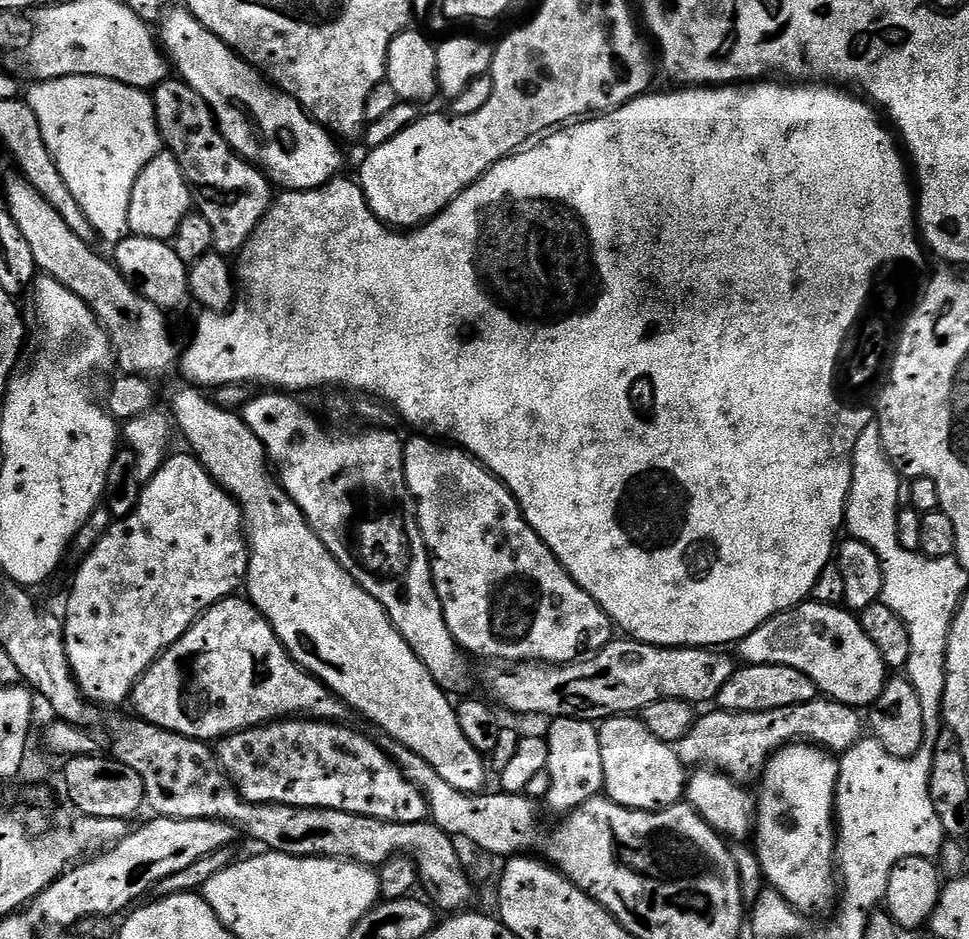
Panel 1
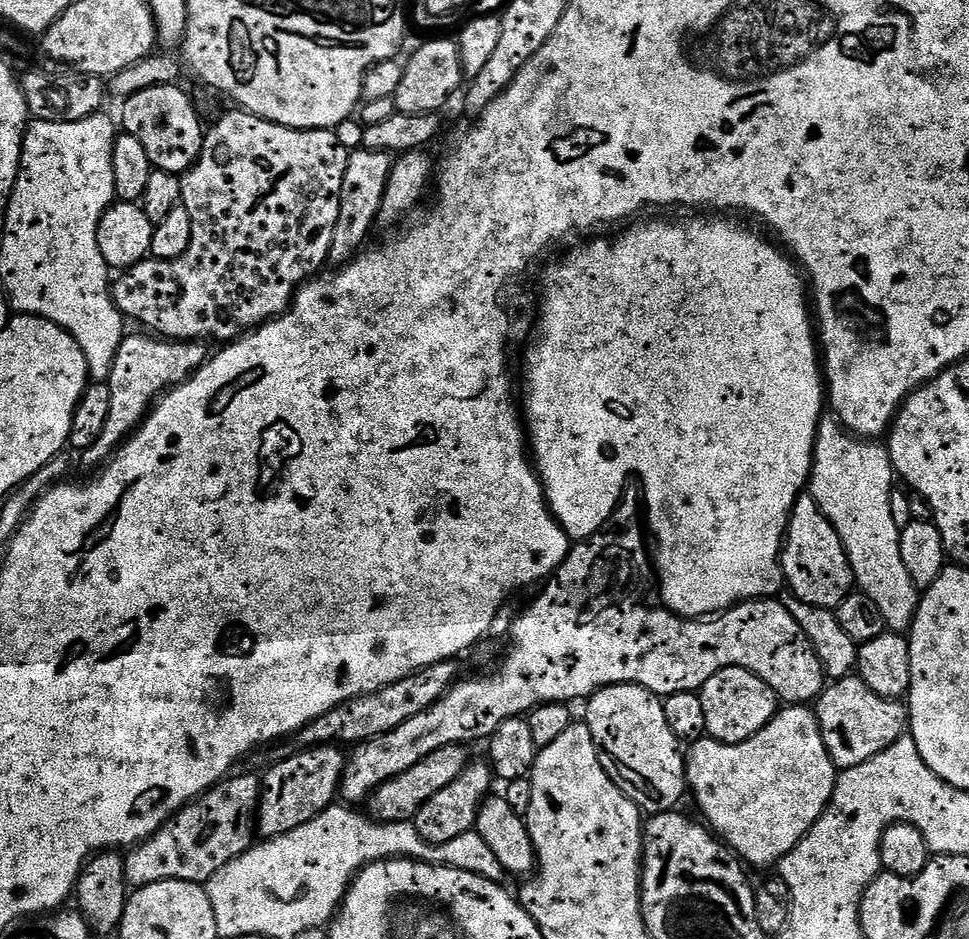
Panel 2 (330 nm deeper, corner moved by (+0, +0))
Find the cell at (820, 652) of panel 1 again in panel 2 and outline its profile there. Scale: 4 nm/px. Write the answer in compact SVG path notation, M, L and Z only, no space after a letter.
M625 499L620 507L613 512L612 519L607 527L597 532L595 536L591 536L590 539L582 540L571 545L568 557L564 559L560 569L543 585L543 588L545 587L544 593L533 602L532 608L526 609L513 622L512 645L508 648L508 657L493 672L488 672L485 676L472 676L469 680L462 681L461 684L460 681L453 683L452 689L437 704L430 706L426 710L422 710L422 714L414 714L414 718L410 718L406 722L402 722L402 726L390 730L390 734L382 734L376 740L367 740L365 744L355 745L351 749L344 766L344 777L340 779L339 795L341 797L345 796L348 799L345 801L349 805L363 805L371 797L372 793L377 792L386 782L390 782L398 774L410 770L410 766L418 766L418 762L422 762L422 758L426 758L426 754L434 754L434 750L438 750L442 746L450 746L451 744L472 746L475 740L480 740L480 742L487 741L488 737L494 734L494 730L498 730L498 726L502 726L502 722L506 722L506 718L514 718L515 716L527 717L528 713L534 711L540 704L568 704L569 702L573 702L572 700L580 699L580 701L583 701L585 698L594 695L599 688L605 688L611 684L637 684L646 690L656 693L661 698L667 698L679 692L699 693L701 686L710 678L714 678L714 674L718 674L718 670L745 668L754 674L758 674L758 678L762 678L767 682L776 691L777 696L780 697L785 705L804 706L809 702L815 701L826 687L824 667L814 650L814 646L810 642L810 638L806 638L802 626L798 626L798 622L794 622L794 618L784 608L783 603L779 599L746 600L737 604L734 608L729 608L727 612L717 615L715 618L685 618L683 616L677 616L675 612L669 612L663 606L657 607L658 609L648 608L650 552L649 549L648 552L644 549L644 544L640 541L642 512L638 504L637 508L634 501Z

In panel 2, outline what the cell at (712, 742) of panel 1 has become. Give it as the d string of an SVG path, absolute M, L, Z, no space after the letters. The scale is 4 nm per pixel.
M856 674L831 681L815 701L814 711L826 750L840 770L862 766L862 762L893 748L910 728L907 703L874 694L874 690L870 690L870 686Z

